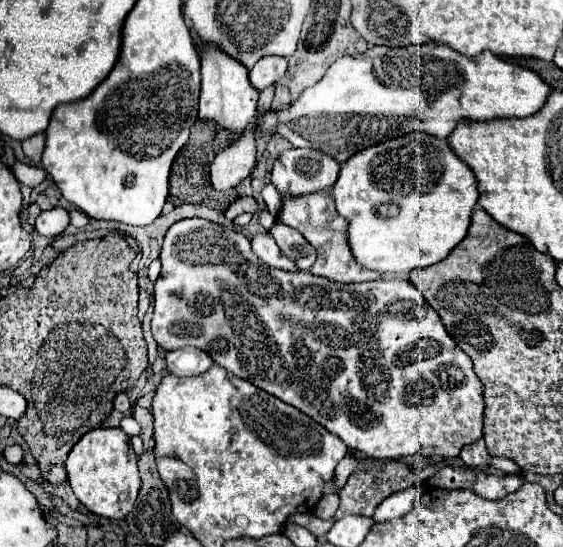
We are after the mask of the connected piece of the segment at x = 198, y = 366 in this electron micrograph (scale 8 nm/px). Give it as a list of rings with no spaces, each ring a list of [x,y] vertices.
[[[186,346],[182,350],[172,350],[166,354],[166,364],[168,364],[168,372],[172,372],[174,376],[200,376],[204,374],[214,362],[210,360],[210,356],[206,352],[202,352],[200,348],[192,348]]]

